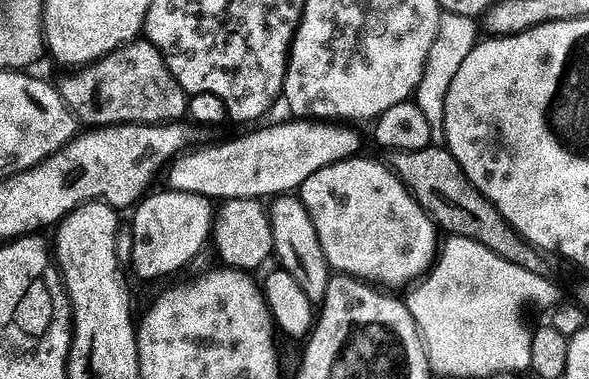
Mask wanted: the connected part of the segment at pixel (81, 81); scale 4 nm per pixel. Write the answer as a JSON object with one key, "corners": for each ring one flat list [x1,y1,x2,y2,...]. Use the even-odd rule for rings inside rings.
{"corners":[[145,38,133,40,95,64,66,74,60,91,79,125,94,130,113,128,115,124,176,124,188,116,188,93,172,78,162,52]]}

